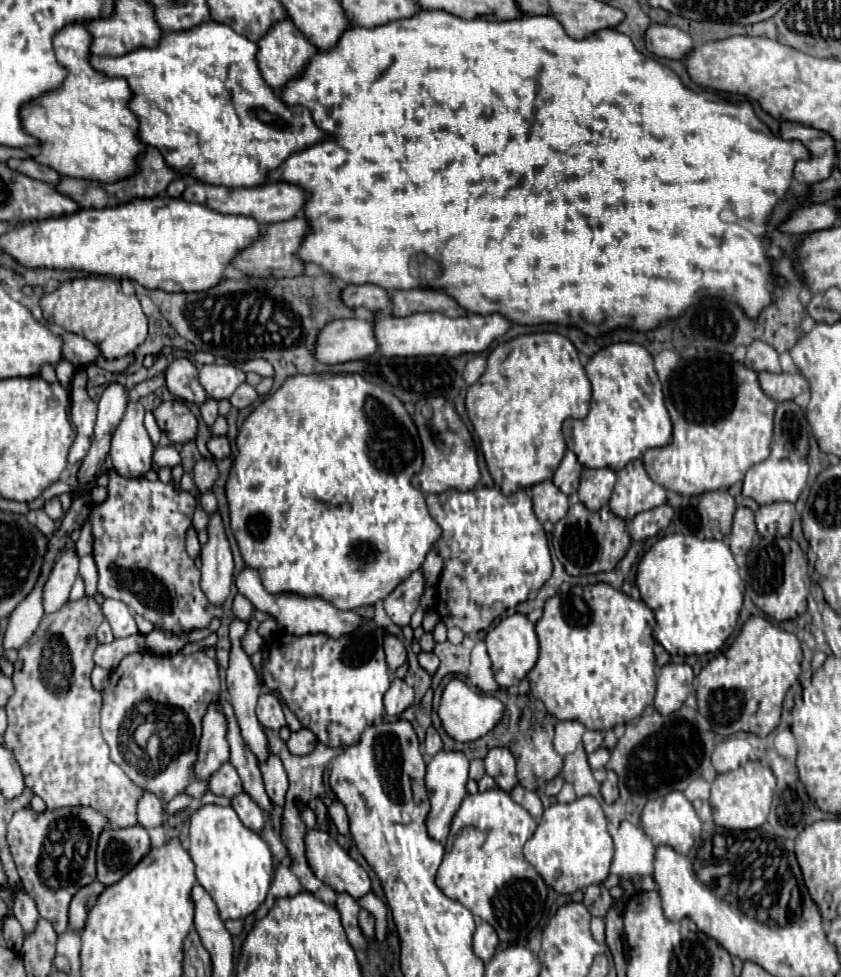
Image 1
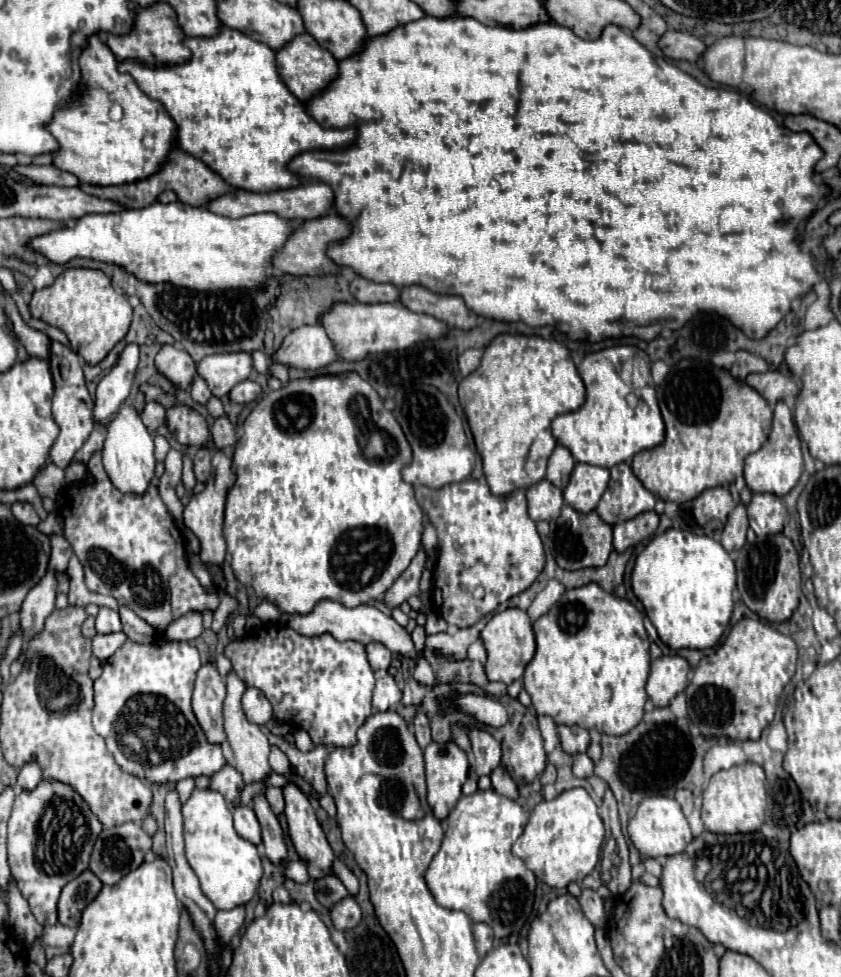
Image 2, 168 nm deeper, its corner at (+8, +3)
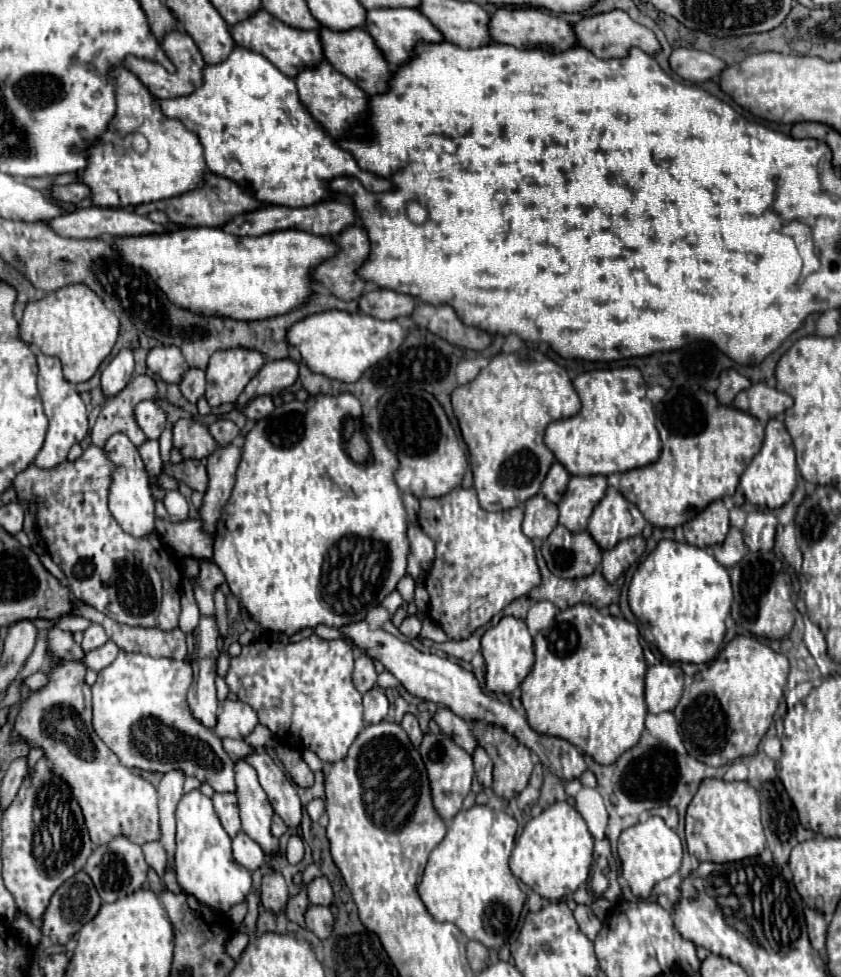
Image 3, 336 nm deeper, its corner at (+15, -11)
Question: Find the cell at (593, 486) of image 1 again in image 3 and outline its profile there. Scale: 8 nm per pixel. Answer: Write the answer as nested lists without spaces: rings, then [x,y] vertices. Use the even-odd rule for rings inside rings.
[[[571,476],[559,502],[559,524],[563,524],[569,532],[583,532],[593,508],[601,502],[605,492],[605,476]]]

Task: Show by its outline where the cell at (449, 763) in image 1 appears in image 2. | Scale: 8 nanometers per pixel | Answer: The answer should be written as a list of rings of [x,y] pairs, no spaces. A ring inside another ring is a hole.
[[[432,742],[424,750],[428,804],[434,816],[442,822],[462,796],[462,784],[468,778],[468,756],[454,742]]]

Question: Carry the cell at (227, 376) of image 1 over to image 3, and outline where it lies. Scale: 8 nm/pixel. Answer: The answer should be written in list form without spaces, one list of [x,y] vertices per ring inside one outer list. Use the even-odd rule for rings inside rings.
[[[231,348],[217,350],[207,366],[205,398],[211,408],[233,404],[249,380],[261,370],[265,356],[257,350]]]

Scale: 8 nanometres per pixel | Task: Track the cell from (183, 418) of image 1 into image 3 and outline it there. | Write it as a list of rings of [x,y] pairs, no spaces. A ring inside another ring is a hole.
[[[179,420],[173,426],[173,446],[181,450],[183,458],[205,460],[217,448],[217,442],[205,424],[197,420]]]

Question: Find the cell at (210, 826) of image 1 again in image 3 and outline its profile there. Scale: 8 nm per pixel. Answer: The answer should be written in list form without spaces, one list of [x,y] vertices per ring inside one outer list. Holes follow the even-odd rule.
[[[191,790],[181,796],[177,810],[177,832],[175,832],[175,856],[173,870],[179,886],[193,894],[201,904],[213,906],[221,912],[229,912],[231,906],[245,900],[251,890],[251,872],[239,866],[231,854],[231,838],[223,830],[211,798],[203,796],[199,790]]]

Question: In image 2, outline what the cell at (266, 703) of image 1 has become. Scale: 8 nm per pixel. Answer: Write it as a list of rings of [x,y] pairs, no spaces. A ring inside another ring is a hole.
[[[248,688],[242,696],[242,708],[252,724],[264,726],[272,718],[272,706],[258,688]]]

